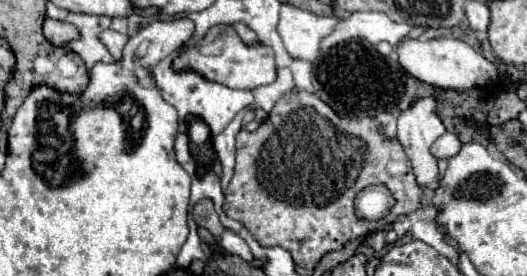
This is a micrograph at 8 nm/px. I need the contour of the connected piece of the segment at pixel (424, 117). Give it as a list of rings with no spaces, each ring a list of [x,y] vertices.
[[[420,97],[416,99],[408,109],[404,109],[398,117],[398,141],[404,145],[404,151],[414,167],[414,175],[416,181],[422,185],[428,185],[432,189],[438,187],[438,167],[436,167],[436,159],[430,155],[430,145],[442,135],[446,133],[446,127],[442,123],[442,117],[438,115],[438,101],[436,97]]]

